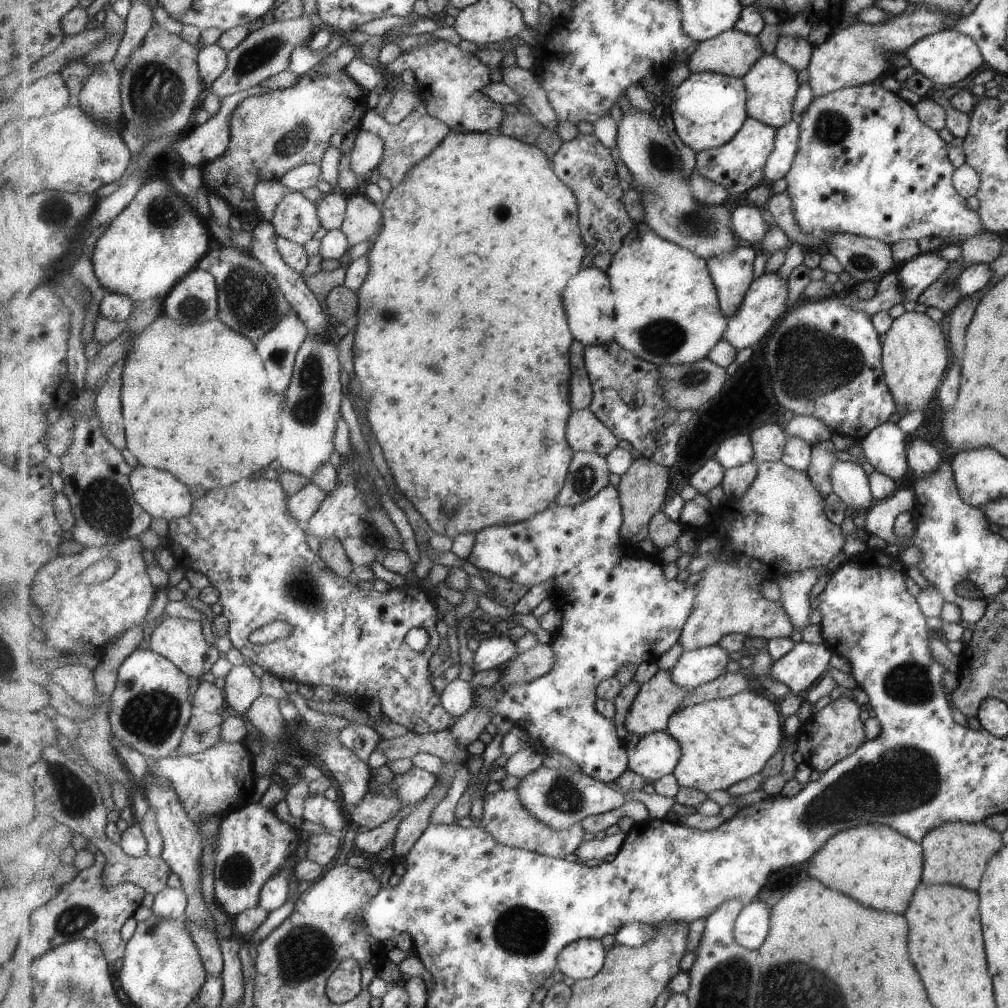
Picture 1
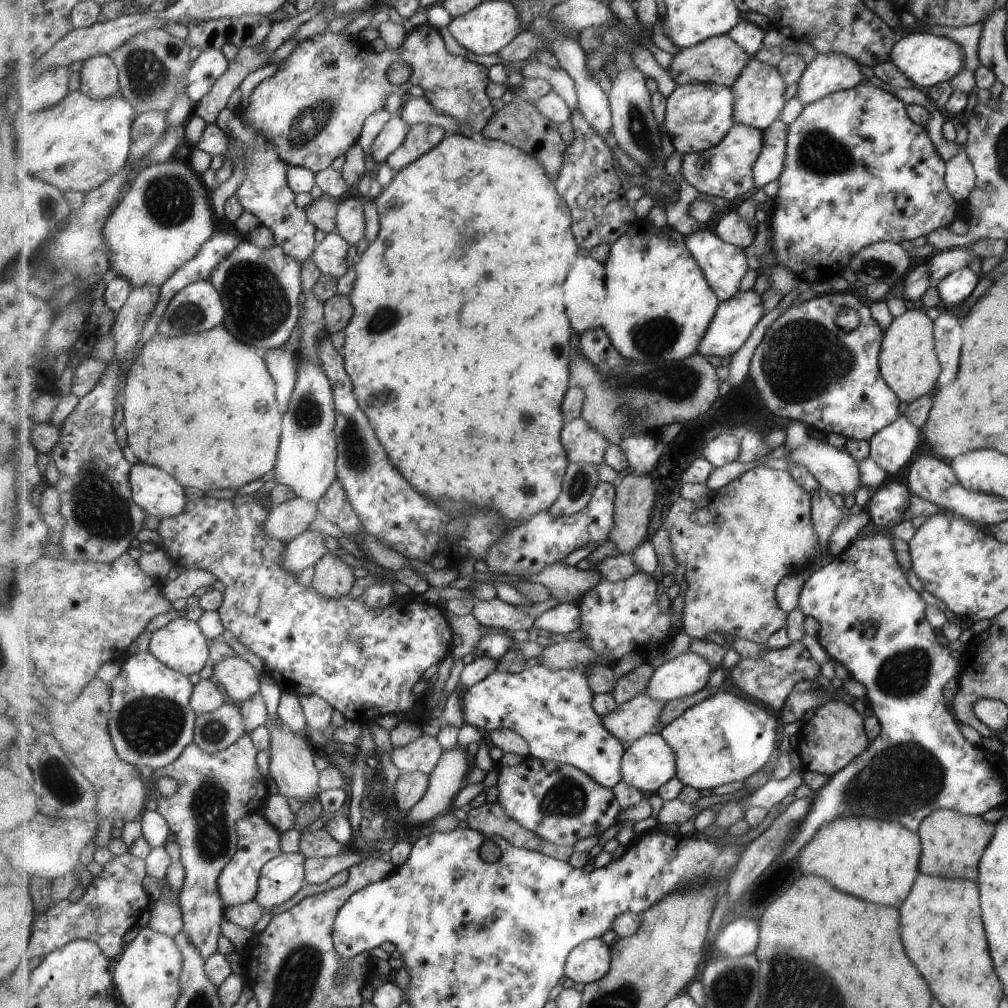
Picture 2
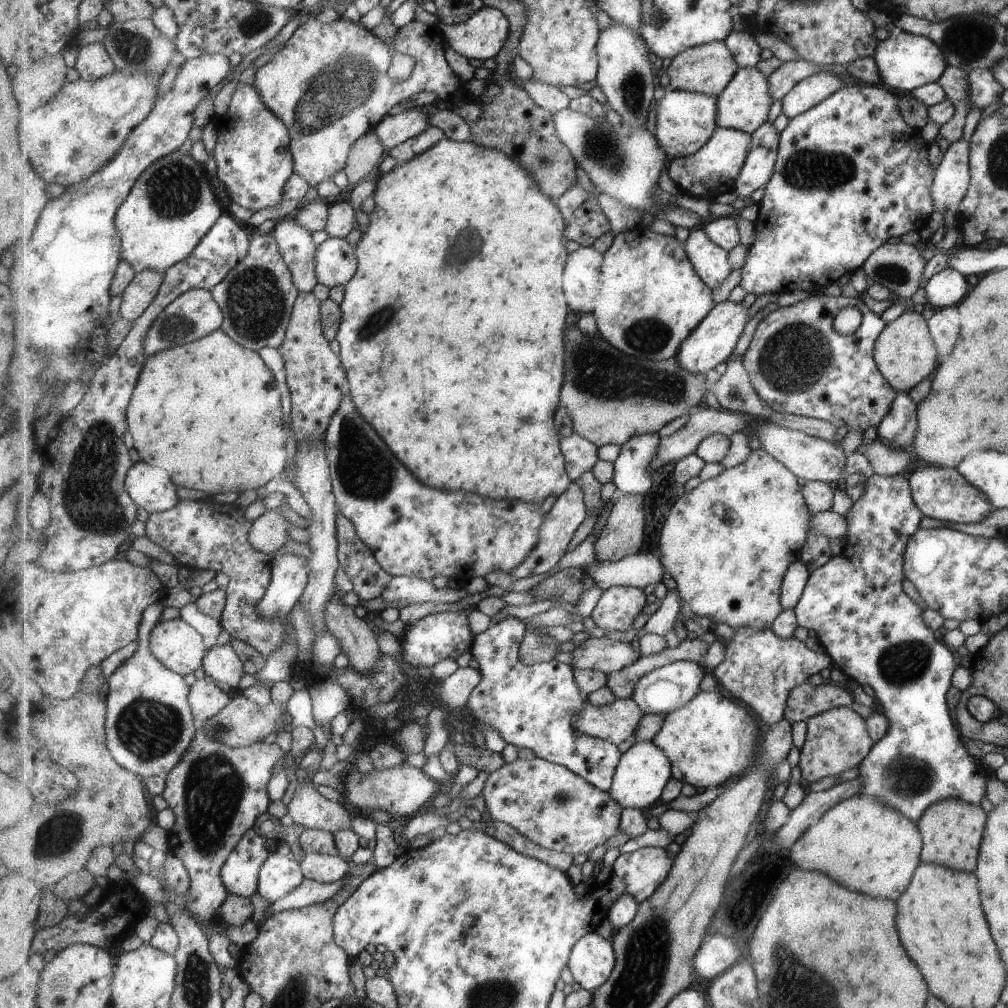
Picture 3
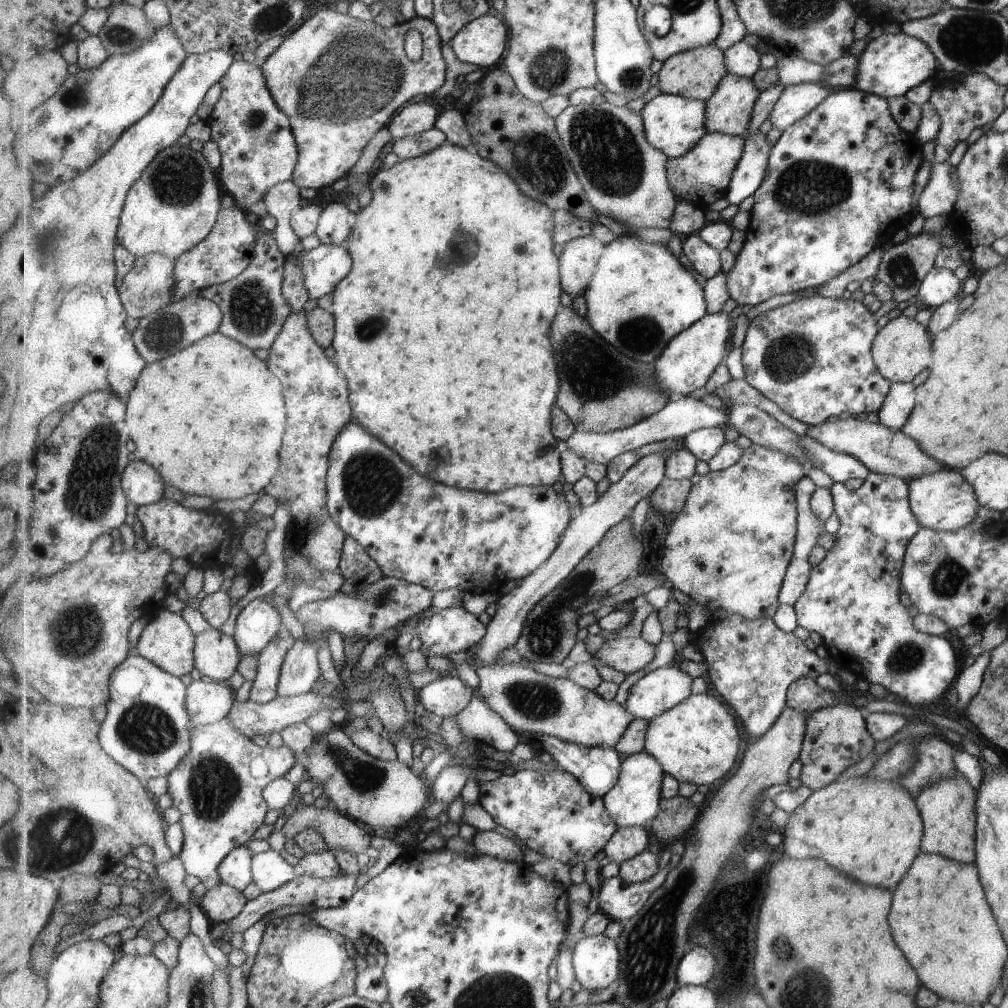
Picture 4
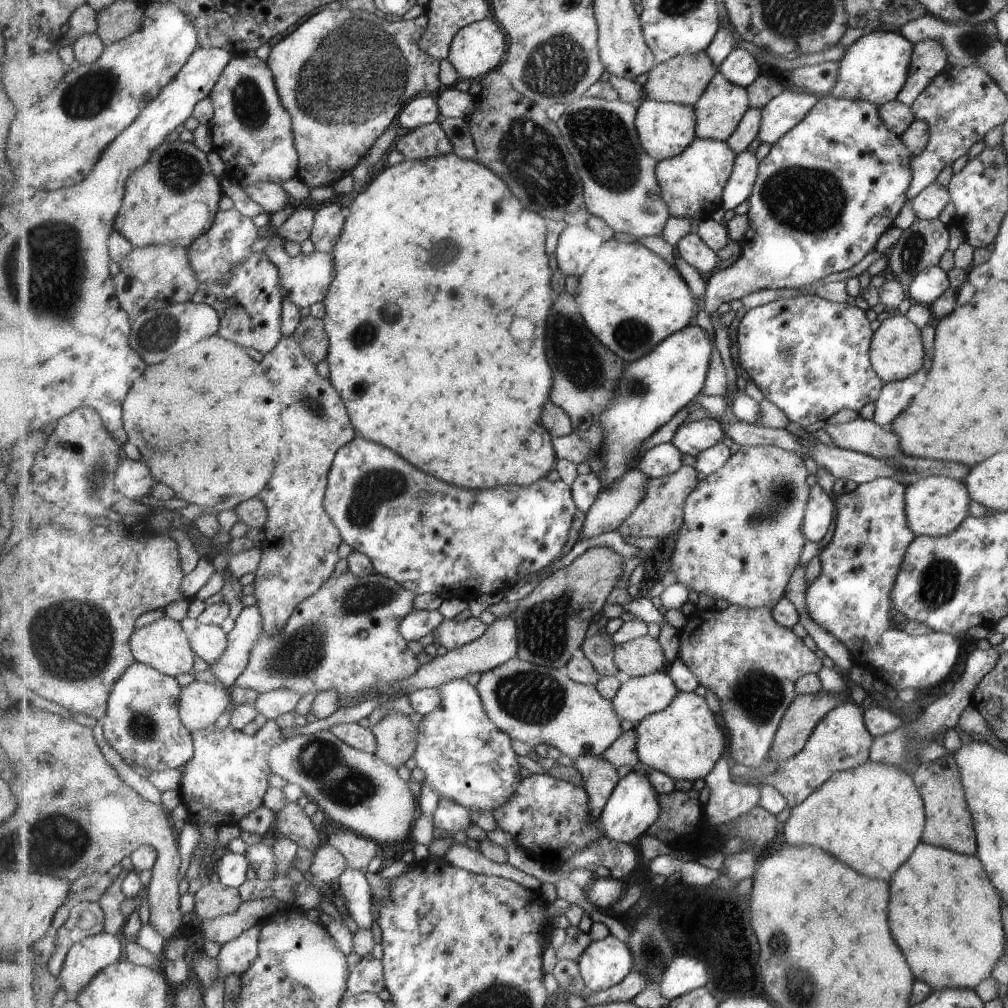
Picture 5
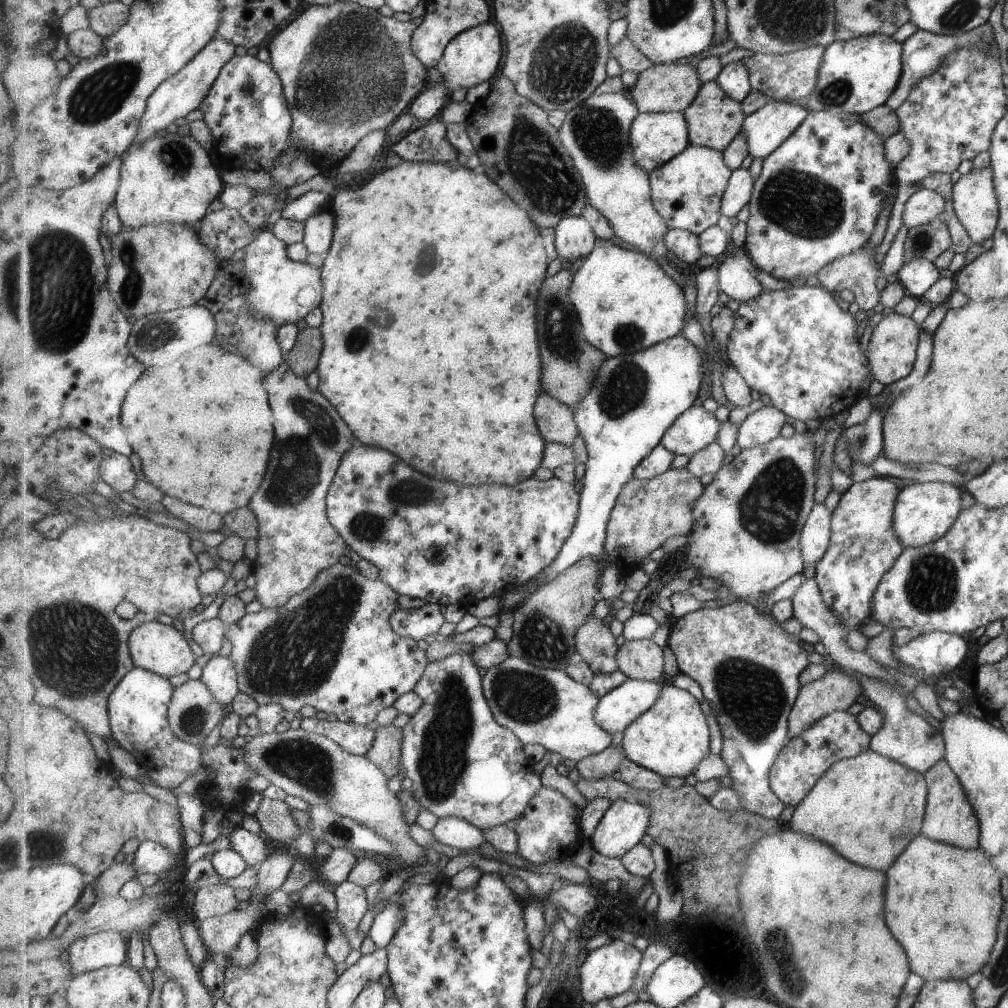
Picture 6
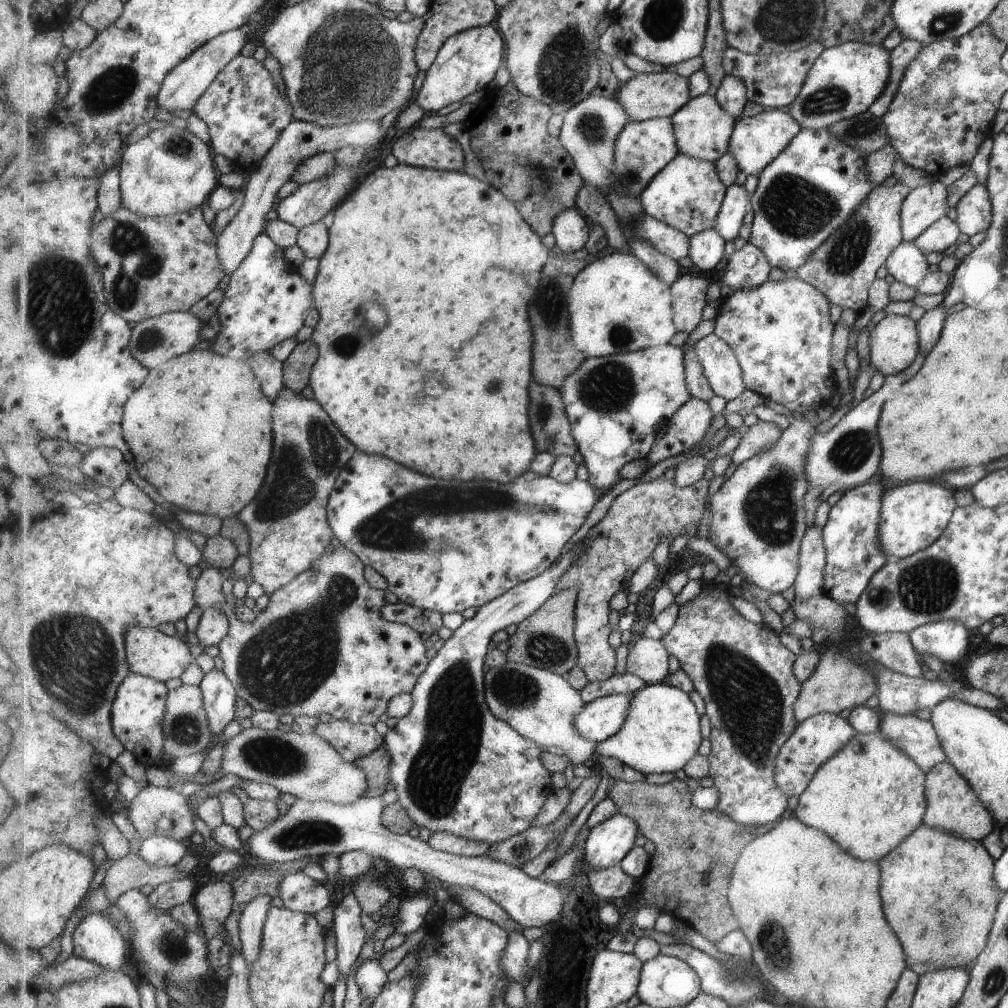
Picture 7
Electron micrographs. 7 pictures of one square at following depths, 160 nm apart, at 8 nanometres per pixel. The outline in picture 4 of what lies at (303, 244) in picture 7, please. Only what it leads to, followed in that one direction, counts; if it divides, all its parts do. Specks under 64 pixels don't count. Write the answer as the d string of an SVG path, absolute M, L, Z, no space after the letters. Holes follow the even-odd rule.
M330 202L320 216L316 236L320 242L328 245L343 244L350 238L353 230L353 218L349 206L343 202Z

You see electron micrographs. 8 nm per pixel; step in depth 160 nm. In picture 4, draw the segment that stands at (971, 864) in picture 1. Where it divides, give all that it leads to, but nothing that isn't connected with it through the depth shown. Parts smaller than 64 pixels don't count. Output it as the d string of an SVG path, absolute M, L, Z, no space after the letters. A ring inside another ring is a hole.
M957 772L956 775L952 776L950 779L943 779L939 781L937 784L931 785L930 787L925 787L915 798L915 804L920 812L920 816L923 819L923 852L929 852L929 854L939 854L939 856L947 856L947 858L951 858L951 860L959 860L959 862L963 862L963 864L971 864L971 862L975 862L975 853L974 853L974 832L975 832L975 802L976 794L975 790L972 788L969 781L963 776L961 773Z

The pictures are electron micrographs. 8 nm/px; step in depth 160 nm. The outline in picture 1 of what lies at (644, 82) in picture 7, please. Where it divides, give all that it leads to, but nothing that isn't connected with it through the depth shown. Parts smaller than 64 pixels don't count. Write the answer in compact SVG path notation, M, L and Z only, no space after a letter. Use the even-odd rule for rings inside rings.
M731 29L700 42L687 66L693 73L713 71L744 77L763 55L764 50L757 35Z

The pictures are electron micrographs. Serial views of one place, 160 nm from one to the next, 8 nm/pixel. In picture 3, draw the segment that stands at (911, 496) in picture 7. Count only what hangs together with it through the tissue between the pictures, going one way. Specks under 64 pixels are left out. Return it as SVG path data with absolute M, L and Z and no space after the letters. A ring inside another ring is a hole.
M928 463L913 470L908 479L910 480L911 496L914 503L921 509L922 516L967 524L979 522L991 512L992 504L986 497L986 493L967 482L955 468Z

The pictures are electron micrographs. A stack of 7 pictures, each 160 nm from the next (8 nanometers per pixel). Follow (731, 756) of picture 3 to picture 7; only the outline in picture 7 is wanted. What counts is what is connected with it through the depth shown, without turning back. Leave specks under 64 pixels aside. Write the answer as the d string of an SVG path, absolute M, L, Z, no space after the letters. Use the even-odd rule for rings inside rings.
M665 680L648 684L638 691L631 706L623 728L598 744L596 752L599 756L618 758L646 775L683 770L703 742L701 716L689 693Z

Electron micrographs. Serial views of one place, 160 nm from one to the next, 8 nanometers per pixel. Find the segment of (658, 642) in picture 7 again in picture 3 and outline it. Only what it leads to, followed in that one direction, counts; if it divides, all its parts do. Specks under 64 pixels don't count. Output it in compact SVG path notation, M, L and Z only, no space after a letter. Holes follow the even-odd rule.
M589 637L572 650L571 665L575 669L593 669L608 675L631 666L639 660L639 654L630 643L613 641L611 638Z

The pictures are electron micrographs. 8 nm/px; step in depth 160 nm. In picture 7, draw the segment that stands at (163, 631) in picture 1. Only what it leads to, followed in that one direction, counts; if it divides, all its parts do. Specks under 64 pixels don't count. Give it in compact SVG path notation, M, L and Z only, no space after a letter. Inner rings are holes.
M131 627L126 634L126 654L130 672L143 674L143 676L163 682L180 678L194 662L189 646L190 644L183 642L179 636L167 636L155 627Z

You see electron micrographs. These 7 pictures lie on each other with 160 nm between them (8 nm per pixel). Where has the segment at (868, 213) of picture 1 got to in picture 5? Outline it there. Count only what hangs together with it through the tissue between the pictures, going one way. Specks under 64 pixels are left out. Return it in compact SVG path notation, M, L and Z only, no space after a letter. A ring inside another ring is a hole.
M822 95L819 102L811 109L811 112L797 125L792 128L782 139L773 145L772 151L760 162L760 173L755 183L755 188L750 202L750 209L747 213L750 218L751 228L744 236L741 258L731 266L724 268L721 272L714 273L708 277L705 294L705 311L712 315L723 302L742 299L751 293L765 289L801 289L820 281L827 274L847 270L859 262L867 252L875 248L879 236L881 236L891 225L896 214L906 201L906 190L910 186L912 172L910 162L912 154L903 146L895 133L883 124L878 115L879 105L871 101L851 100L831 95Z

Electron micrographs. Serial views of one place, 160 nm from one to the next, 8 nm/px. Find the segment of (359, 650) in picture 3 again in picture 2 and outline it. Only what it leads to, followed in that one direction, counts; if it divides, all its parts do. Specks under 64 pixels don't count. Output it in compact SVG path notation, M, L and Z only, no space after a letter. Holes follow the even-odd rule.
M328 551L315 564L312 586L331 598L349 595L355 584L355 568Z

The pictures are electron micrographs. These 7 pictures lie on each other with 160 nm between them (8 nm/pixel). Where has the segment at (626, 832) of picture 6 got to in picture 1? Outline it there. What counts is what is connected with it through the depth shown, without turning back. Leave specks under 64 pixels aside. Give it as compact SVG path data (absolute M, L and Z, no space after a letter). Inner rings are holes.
M657 731L640 739L629 766L653 783L673 773L681 759L680 742L667 731Z

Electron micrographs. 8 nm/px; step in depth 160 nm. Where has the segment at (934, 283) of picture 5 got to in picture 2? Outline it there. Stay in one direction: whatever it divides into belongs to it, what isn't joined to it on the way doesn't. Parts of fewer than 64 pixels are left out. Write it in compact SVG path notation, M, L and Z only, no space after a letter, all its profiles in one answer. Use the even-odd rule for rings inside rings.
M966 266L950 272L935 287L940 301L945 304L960 304L977 286L977 279L977 273Z

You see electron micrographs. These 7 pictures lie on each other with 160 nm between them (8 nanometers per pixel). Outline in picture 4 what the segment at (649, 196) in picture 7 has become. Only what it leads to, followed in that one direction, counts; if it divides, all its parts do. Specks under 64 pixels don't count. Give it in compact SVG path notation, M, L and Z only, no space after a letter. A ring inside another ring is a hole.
M708 132L686 155L671 157L667 163L668 179L677 200L706 209L715 200L725 198L745 147L745 137Z

